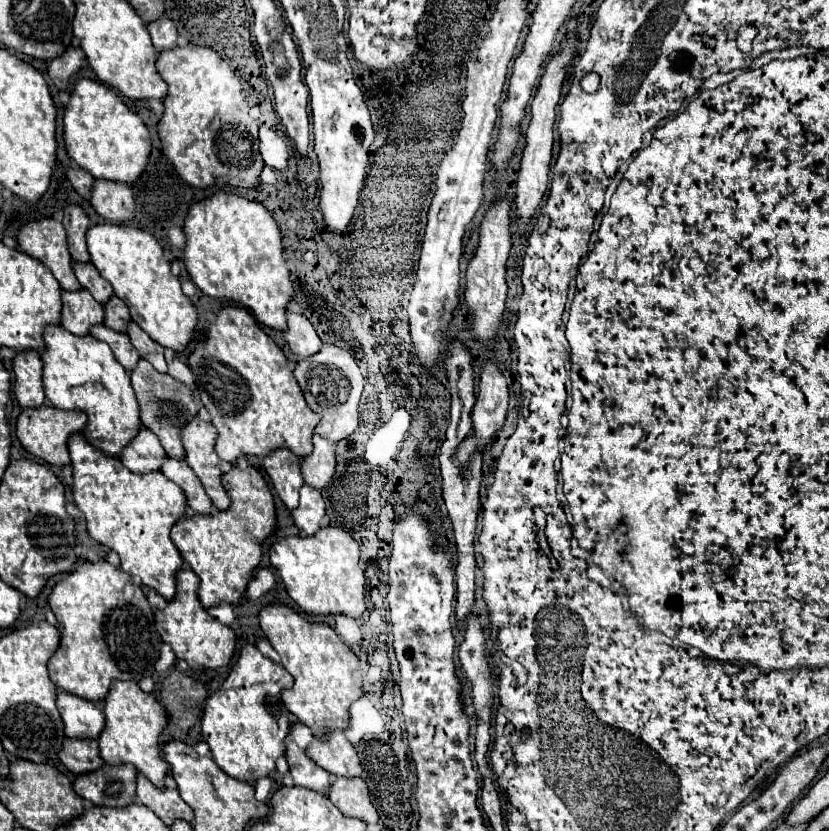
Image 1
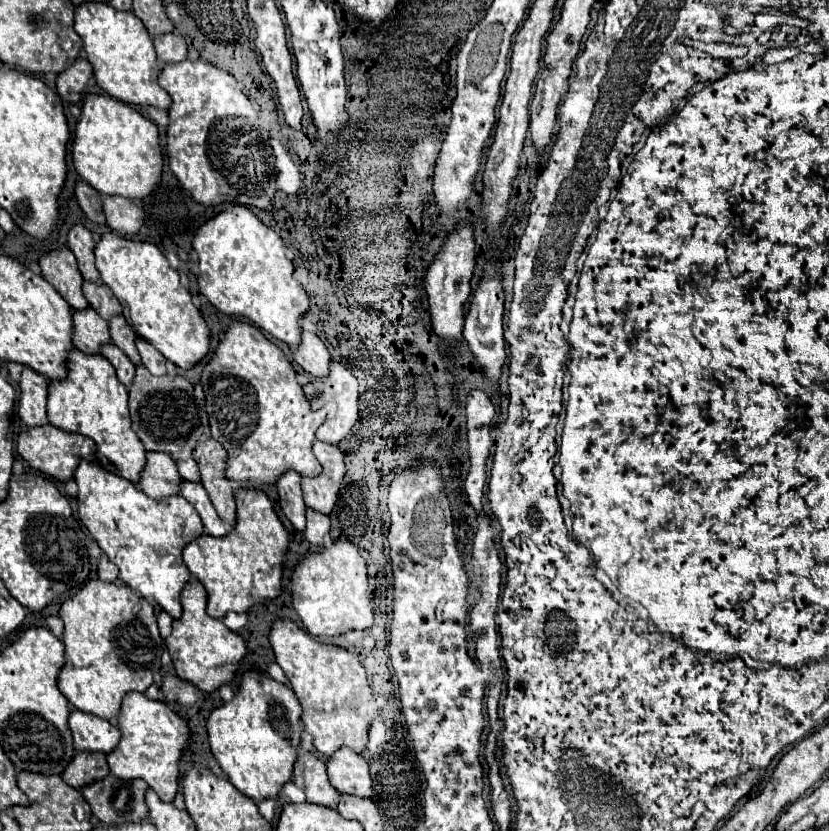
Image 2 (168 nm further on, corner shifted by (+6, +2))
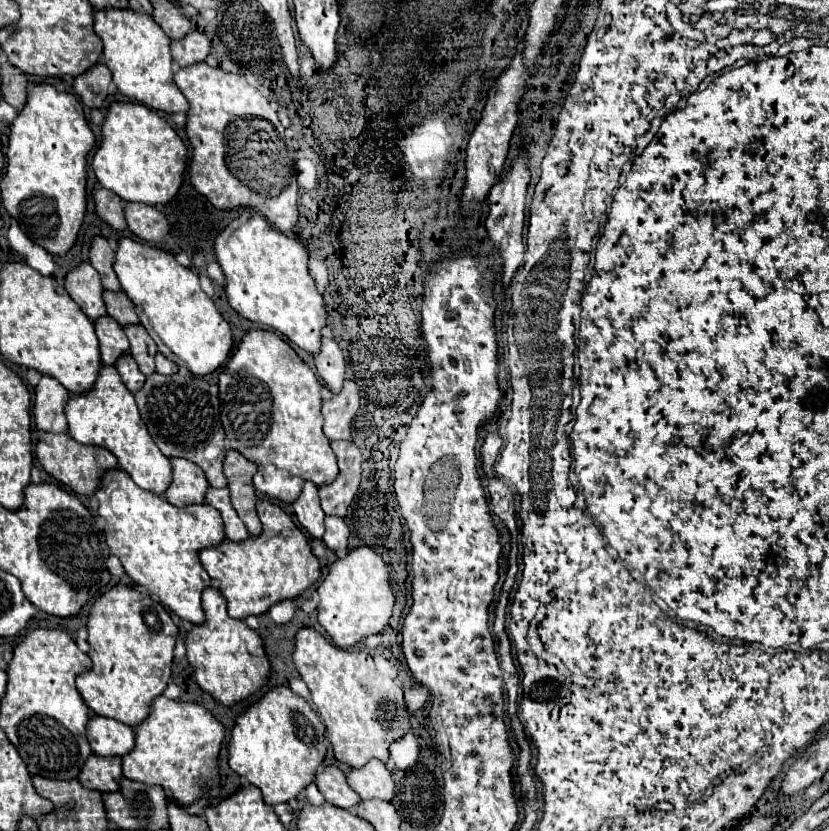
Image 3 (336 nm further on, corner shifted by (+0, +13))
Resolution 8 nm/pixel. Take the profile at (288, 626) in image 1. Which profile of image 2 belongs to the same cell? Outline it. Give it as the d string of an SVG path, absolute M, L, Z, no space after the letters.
M287 619L275 621L269 641L275 649L275 661L285 671L291 689L303 707L301 721L305 731L315 737L315 749L325 757L331 757L341 747L363 753L369 743L369 727L381 717L381 713L377 713L379 705L357 655L317 641Z

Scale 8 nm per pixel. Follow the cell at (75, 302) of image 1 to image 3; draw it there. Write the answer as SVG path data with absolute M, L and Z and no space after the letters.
M101 316L93 324L95 324L97 338L99 338L99 350L101 350L103 364L115 364L115 360L123 352L129 350L129 342L127 342L127 336L121 324L115 322L115 318L111 316Z

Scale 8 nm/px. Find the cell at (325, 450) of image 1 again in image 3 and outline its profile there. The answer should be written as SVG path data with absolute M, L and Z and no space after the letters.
M333 440L331 448L337 456L339 476L331 484L319 486L321 508L325 514L345 516L353 498L359 494L361 452L351 440Z

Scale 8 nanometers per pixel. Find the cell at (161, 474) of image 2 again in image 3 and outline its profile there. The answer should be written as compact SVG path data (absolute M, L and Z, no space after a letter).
M169 458L169 460L173 468L173 478L163 494L165 500L175 506L201 504L203 494L209 488L203 470L185 458Z

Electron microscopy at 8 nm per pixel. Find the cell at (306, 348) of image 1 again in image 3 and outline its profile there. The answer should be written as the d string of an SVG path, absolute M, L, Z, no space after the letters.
M321 338L321 350L319 354L313 354L317 376L329 386L333 394L337 394L345 380L345 358L341 348L331 338Z

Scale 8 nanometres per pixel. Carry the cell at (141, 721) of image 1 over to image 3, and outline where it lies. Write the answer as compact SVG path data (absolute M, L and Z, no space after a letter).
M161 694L159 698L153 698L149 706L149 716L139 726L135 726L135 748L123 756L123 776L131 780L139 780L143 784L159 784L163 786L169 800L179 802L179 806L191 812L195 812L197 808L199 812L203 812L205 806L221 800L215 762L223 738L225 738L223 726L203 706L195 702L169 700Z

